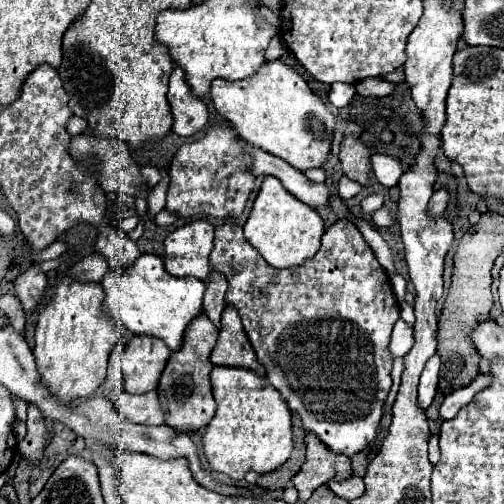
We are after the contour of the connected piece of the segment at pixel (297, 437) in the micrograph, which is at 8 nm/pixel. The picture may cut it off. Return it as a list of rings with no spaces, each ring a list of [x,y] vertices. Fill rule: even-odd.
[[[292,413],[292,429],[294,429],[294,451],[290,455],[290,459],[280,465],[276,471],[260,475],[258,477],[258,485],[264,489],[280,489],[286,487],[290,483],[290,479],[298,473],[300,465],[304,463],[304,453],[306,453],[306,445],[304,445],[304,427],[300,425],[300,419],[296,417],[296,413]]]

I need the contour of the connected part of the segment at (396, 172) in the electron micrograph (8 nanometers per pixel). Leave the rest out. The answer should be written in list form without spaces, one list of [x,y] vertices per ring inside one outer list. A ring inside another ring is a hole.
[[[376,155],[374,157],[374,163],[376,163],[376,179],[384,185],[384,187],[392,187],[398,183],[400,175],[402,175],[402,167],[396,159],[388,157],[388,155]]]

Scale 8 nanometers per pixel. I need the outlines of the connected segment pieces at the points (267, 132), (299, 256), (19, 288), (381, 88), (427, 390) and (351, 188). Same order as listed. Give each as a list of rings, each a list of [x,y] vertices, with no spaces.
[[[280,59],[266,61],[256,73],[242,81],[216,79],[210,85],[216,111],[232,123],[244,141],[288,161],[294,169],[322,167],[332,143],[334,115],[314,95],[308,83]]]
[[[268,175],[262,181],[262,187],[252,205],[250,217],[244,223],[244,237],[258,249],[258,253],[272,267],[296,267],[310,259],[320,249],[320,237],[324,233],[324,221],[316,209],[304,205],[292,193],[284,189],[284,185]]]
[[[34,265],[14,281],[14,291],[18,293],[22,307],[26,311],[32,311],[40,305],[40,299],[44,297],[44,291],[46,291],[46,285],[48,285],[46,273],[42,273]]]
[[[370,77],[356,84],[356,92],[363,97],[384,97],[395,92],[396,84],[381,77]]]
[[[432,355],[420,375],[420,385],[418,385],[418,401],[422,409],[428,409],[438,391],[438,373],[440,373],[440,357]]]
[[[344,175],[344,177],[336,183],[336,189],[338,189],[338,195],[340,195],[342,199],[350,199],[350,197],[354,197],[354,195],[360,193],[360,183],[350,181],[350,179]]]

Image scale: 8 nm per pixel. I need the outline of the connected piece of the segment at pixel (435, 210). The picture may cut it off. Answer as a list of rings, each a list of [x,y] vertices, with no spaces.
[[[440,187],[434,191],[434,195],[430,197],[430,203],[428,203],[428,215],[434,217],[434,219],[440,219],[446,215],[446,209],[448,209],[448,199],[450,199],[450,193],[448,189]]]

